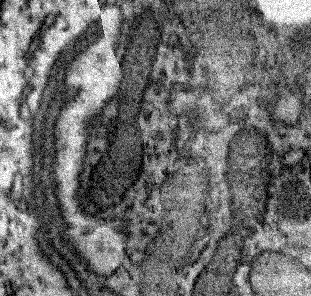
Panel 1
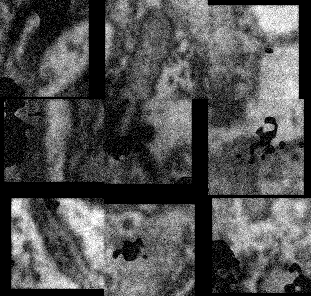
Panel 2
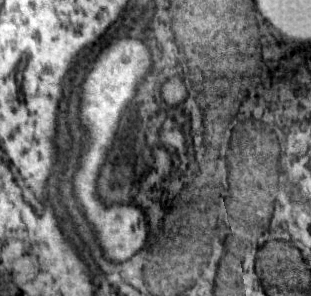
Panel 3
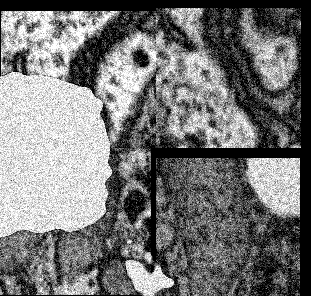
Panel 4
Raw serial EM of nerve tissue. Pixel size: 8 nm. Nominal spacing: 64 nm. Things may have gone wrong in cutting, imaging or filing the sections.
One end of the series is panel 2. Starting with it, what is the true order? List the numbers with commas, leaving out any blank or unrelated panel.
2, 1, 3, 4

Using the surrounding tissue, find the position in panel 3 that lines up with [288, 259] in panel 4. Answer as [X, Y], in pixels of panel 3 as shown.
[299, 83]

